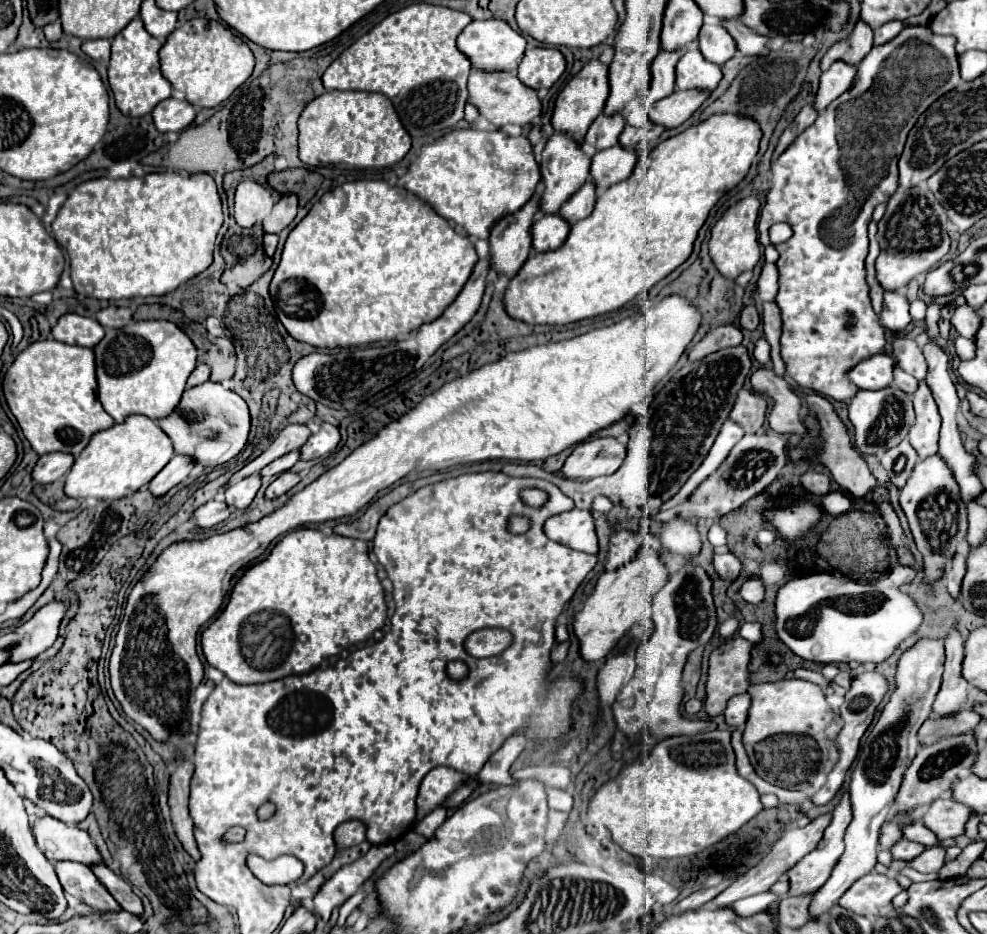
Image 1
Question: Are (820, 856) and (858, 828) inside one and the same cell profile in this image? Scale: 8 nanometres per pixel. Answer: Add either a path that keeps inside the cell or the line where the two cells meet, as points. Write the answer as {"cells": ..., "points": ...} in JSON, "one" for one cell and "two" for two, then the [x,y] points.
{"cells":"two","points":[[824,884],[832,875],[834,866],[836,866],[838,860],[840,860],[845,852],[843,837],[848,824],[850,824],[853,818],[851,802]]}

